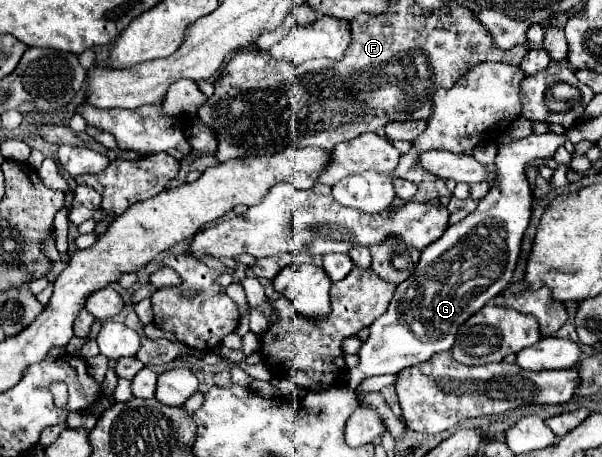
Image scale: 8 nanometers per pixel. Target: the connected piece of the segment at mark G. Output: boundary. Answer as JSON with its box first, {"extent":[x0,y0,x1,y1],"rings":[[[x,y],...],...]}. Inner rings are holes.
{"extent":[347,132,565,390],"rings":[[[553,132],[531,134],[523,140],[501,136],[501,140],[503,144],[497,148],[495,160],[497,176],[491,190],[477,202],[475,212],[449,226],[439,240],[423,250],[415,272],[397,286],[387,312],[371,324],[369,340],[357,352],[359,364],[347,370],[347,386],[351,390],[371,376],[397,374],[403,368],[429,360],[437,352],[451,350],[457,328],[509,284],[533,202],[523,168],[529,160],[553,156],[565,142],[563,136]],[[463,272],[475,272],[475,278],[465,278]],[[415,322],[423,328],[417,328]]]}

